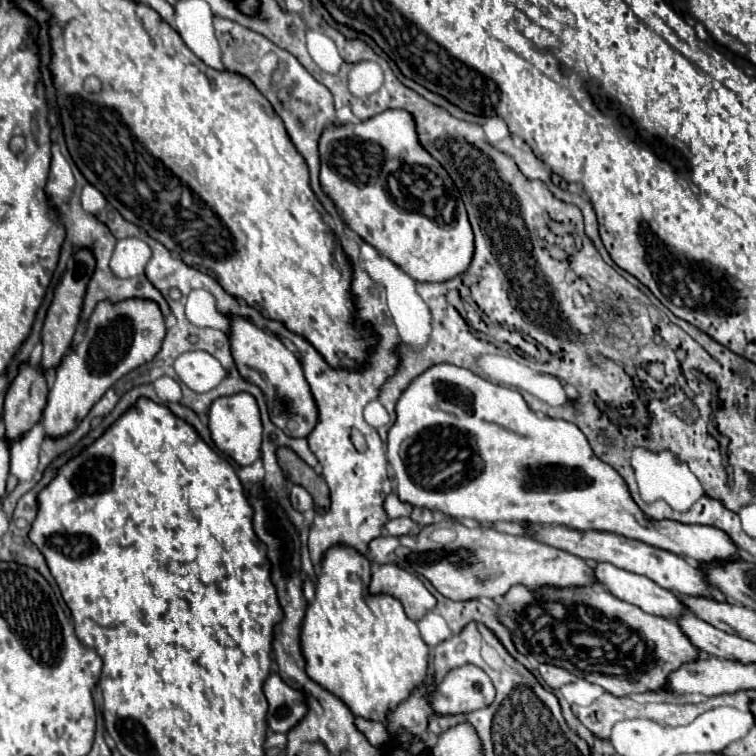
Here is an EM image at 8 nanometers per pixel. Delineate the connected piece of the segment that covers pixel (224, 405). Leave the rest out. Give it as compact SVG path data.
M249 392L217 398L209 408L209 432L215 446L239 466L251 466L261 456L261 418L257 402Z

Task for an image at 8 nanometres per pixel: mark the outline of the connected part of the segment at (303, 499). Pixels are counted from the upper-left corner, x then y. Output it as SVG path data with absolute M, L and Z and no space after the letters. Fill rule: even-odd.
M293 486L293 488L291 488L289 500L291 506L293 506L297 512L303 512L303 510L313 508L313 498L311 498L309 492L307 492L305 488L301 488L301 486Z

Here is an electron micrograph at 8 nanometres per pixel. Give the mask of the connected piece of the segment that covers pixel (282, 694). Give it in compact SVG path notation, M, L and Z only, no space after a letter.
M271 674L263 684L265 698L269 702L267 726L273 732L287 734L305 716L305 698L301 692L287 686L279 674Z

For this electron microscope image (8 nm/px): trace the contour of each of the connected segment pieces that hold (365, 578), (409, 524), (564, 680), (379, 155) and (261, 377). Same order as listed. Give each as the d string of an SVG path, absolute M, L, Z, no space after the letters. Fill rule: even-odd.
M335 544L331 546L325 554L323 554L323 560L319 564L319 570L317 570L317 582L315 582L315 600L307 606L305 610L305 616L303 616L303 622L301 622L301 652L303 652L303 658L305 658L305 672L311 680L315 680L319 686L323 686L325 690L329 690L331 694L335 694L337 698L341 698L349 710L355 714L355 716L363 716L363 718L369 718L369 720L377 720L377 722L385 722L385 712L393 706L397 706L399 702L403 702L411 690L415 686L419 686L427 674L427 660L429 660L429 648L427 644L423 642L423 638L419 636L419 630L417 630L417 624L413 620L409 620L403 612L403 606L397 598L389 596L389 594L371 594L369 592L369 582L371 582L371 564L369 564L369 558L365 554L361 554L357 548L353 546L343 546L343 544Z
M395 518L395 520L387 520L385 530L391 536L403 536L403 534L417 534L421 528L411 518Z
M539 664L537 670L539 670L539 674L543 676L543 680L545 680L551 688L561 688L561 686L577 680L571 672L567 672L565 668L553 666L553 664Z
M385 110L385 114L377 114L377 116L373 116L373 118L365 120L365 122L359 122L359 124L347 124L347 126L339 126L339 128L335 128L335 126L333 128L327 128L321 134L321 140L319 140L319 152L321 152L321 186L323 186L325 194L335 202L335 206L343 214L347 226L353 232L357 232L367 244L371 244L373 248L377 248L379 254L383 254L385 258L389 258L405 274L413 276L417 282L447 282L447 280L463 274L469 268L469 264L473 260L475 246L473 246L473 230L471 230L471 224L469 224L469 218L467 218L467 212L465 212L461 194L455 188L451 176L445 172L445 168L437 160L433 160L433 156L429 156L429 152L425 152L425 148L421 148L421 144L417 144L415 124L413 124L413 116L409 116L409 112L405 112L405 110ZM405 192L417 192L417 194L411 194L413 200L405 200L407 198Z
M231 318L231 352L235 358L235 364L239 368L239 374L247 380L257 384L265 398L267 398L267 408L269 408L269 418L271 422L281 428L287 436L291 438L307 438L309 432L317 426L319 422L319 412L317 404L313 400L311 388L305 380L303 368L295 354L275 336L269 336L267 332L259 330L257 326L249 324L245 318Z

